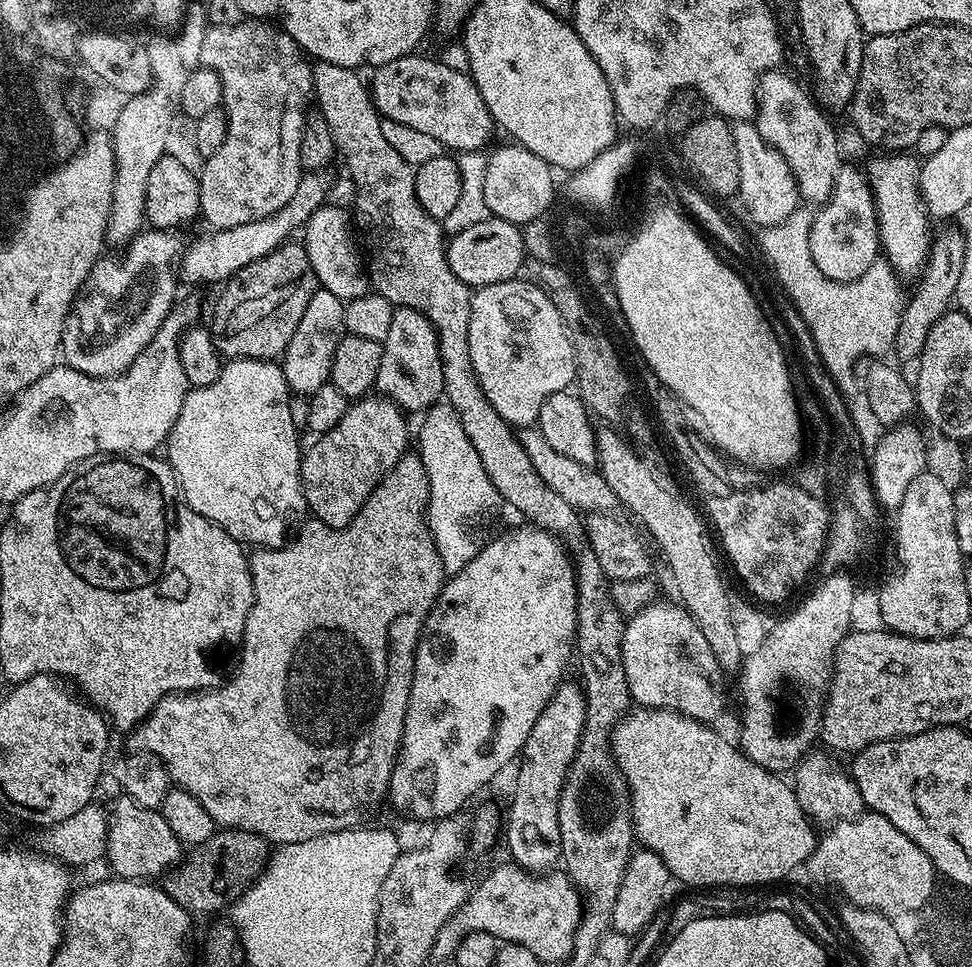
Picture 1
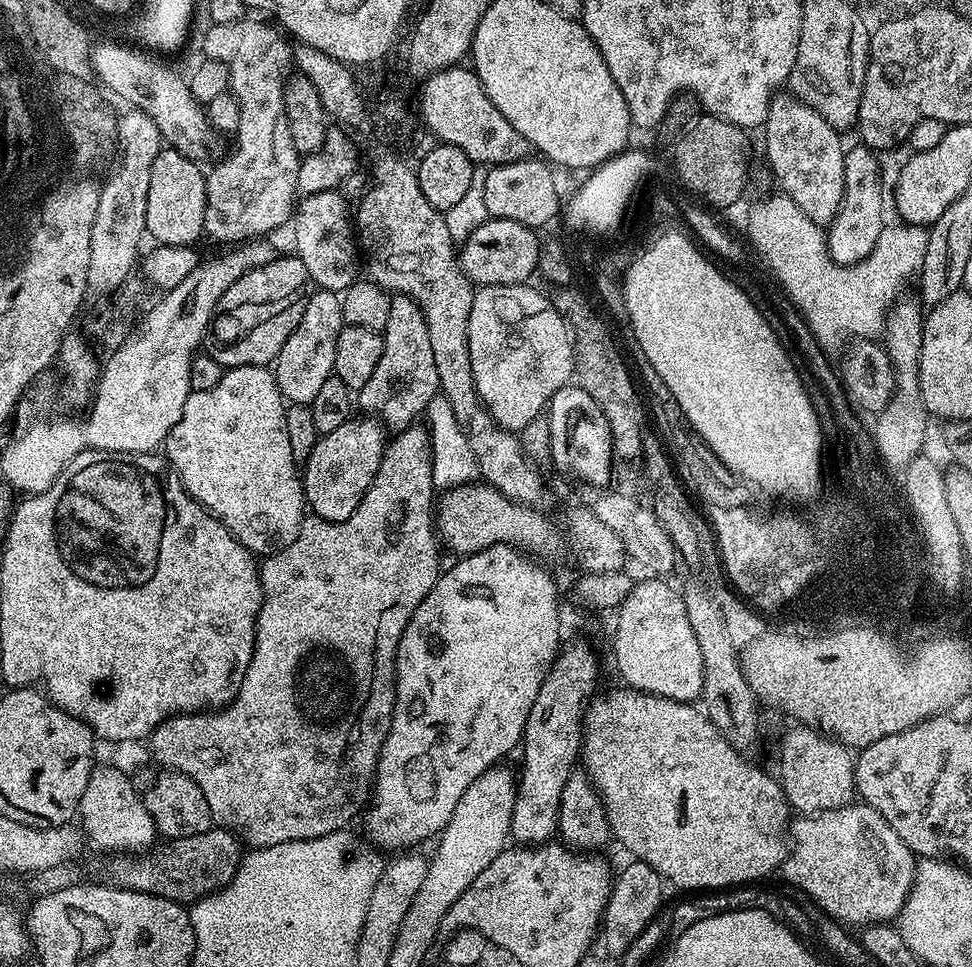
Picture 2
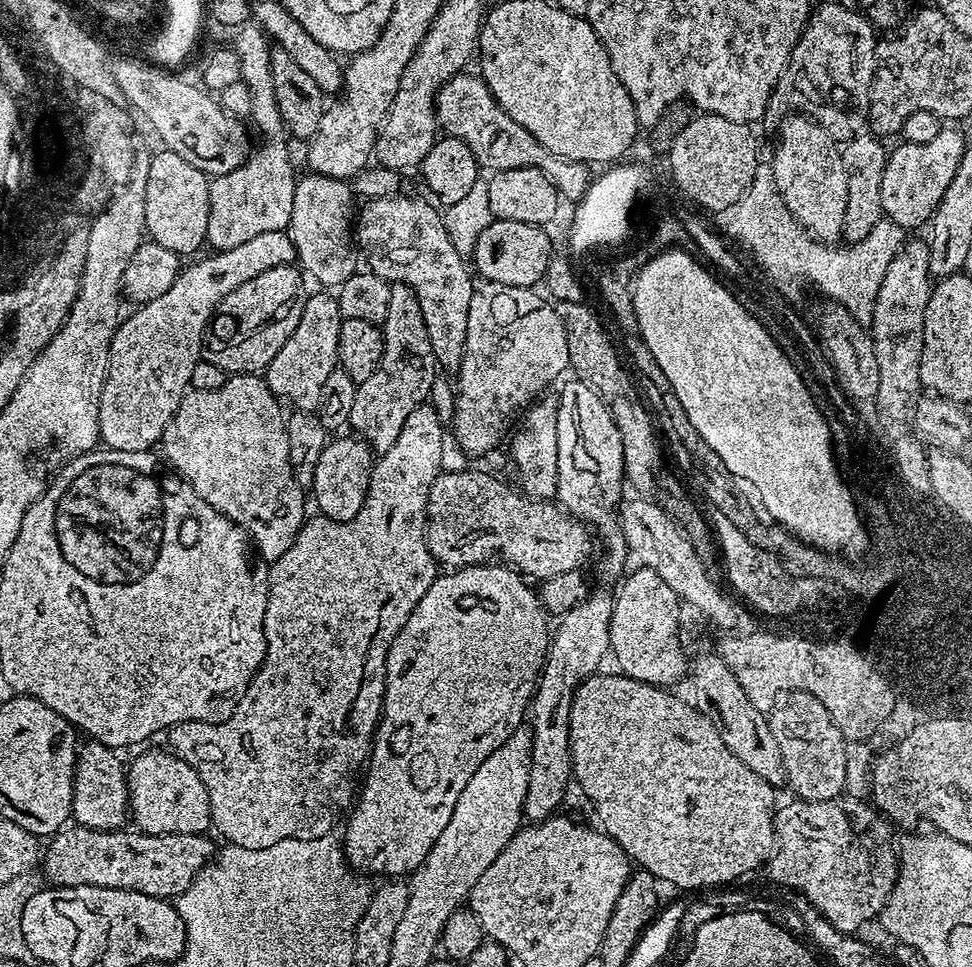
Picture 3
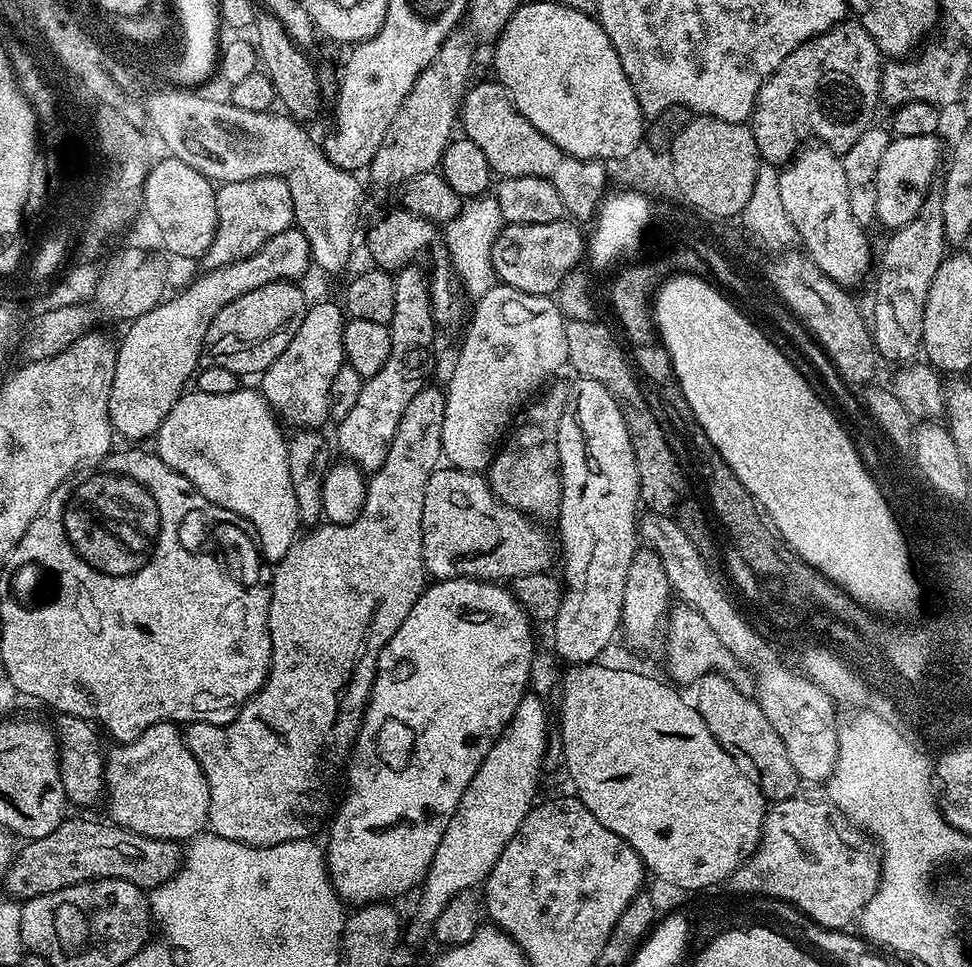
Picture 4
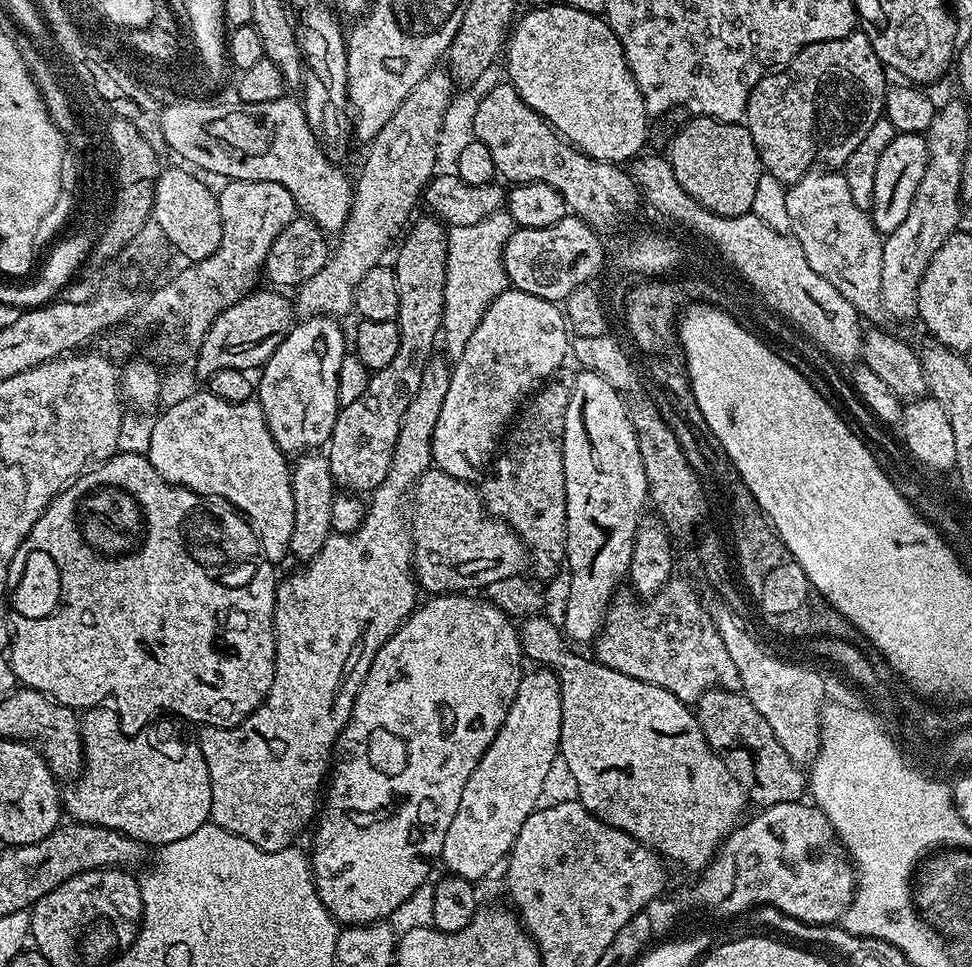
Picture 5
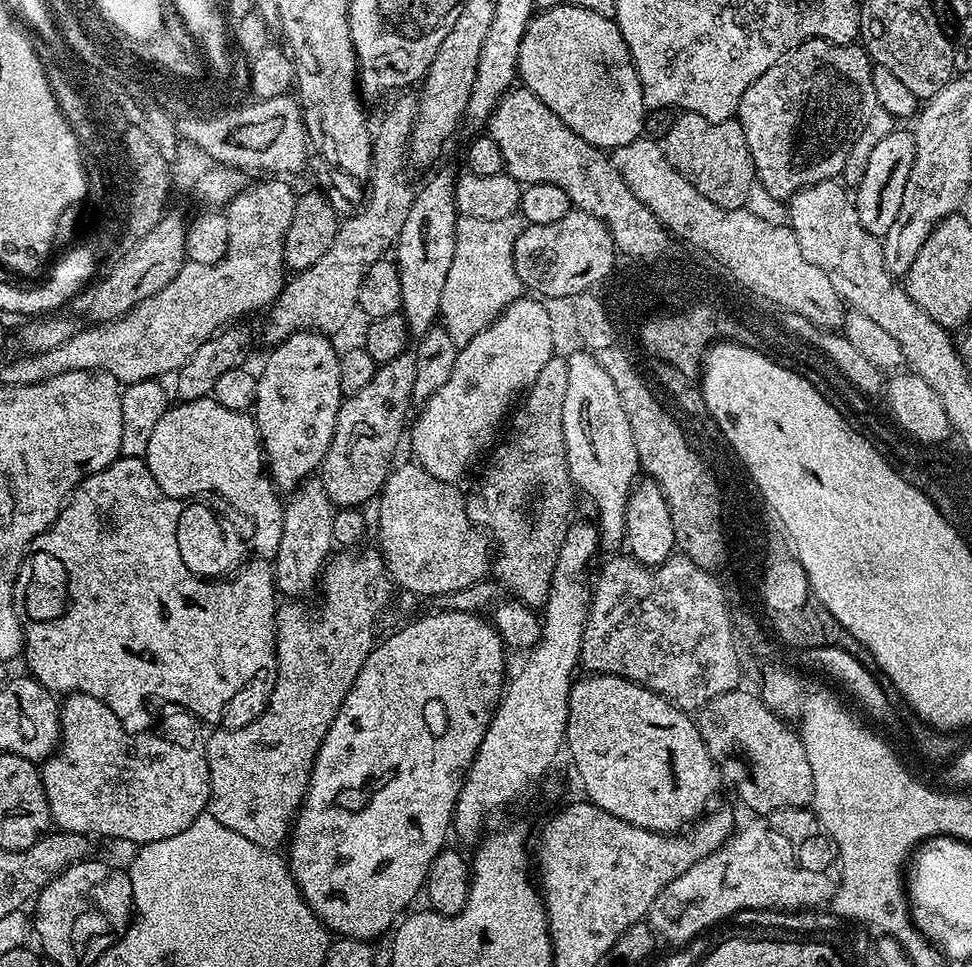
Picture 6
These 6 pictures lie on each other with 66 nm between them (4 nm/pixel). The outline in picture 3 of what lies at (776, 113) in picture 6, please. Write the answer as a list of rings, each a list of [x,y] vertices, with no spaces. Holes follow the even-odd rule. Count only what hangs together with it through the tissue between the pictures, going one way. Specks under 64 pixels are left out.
[[[824,4],[813,11],[772,94],[772,104],[778,111],[817,120],[838,142],[850,141],[869,127],[872,84],[877,68],[877,29],[867,15],[853,8],[847,8],[844,4]]]

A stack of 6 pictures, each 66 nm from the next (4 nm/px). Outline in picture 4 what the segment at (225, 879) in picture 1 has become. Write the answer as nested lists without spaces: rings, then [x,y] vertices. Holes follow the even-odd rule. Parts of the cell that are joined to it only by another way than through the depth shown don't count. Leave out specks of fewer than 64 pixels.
[[[66,818],[54,831],[46,834],[46,838],[27,841],[2,878],[2,884],[8,887],[4,887],[7,895],[23,902],[42,894],[54,894],[54,890],[62,890],[66,886],[102,878],[118,878],[151,890],[180,871],[182,848],[177,841],[146,838],[119,828],[115,822],[101,820]]]

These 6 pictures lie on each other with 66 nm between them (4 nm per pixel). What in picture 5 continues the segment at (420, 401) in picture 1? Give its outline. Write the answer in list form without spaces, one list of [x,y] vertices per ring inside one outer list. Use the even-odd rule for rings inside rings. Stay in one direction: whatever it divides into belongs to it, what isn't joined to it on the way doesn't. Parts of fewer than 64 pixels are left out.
[[[425,215],[407,229],[408,237],[406,237],[406,232],[403,237],[404,245],[401,246],[400,253],[396,256],[396,264],[394,263],[398,292],[398,310],[395,322],[400,331],[398,354],[394,354],[390,366],[369,375],[366,394],[362,394],[362,398],[357,398],[355,402],[341,407],[334,422],[332,439],[326,445],[330,474],[341,489],[352,494],[371,494],[378,486],[382,486],[382,482],[390,470],[390,462],[394,458],[394,446],[398,442],[402,414],[406,410],[406,406],[410,406],[410,398],[414,398],[414,394],[418,394],[418,382],[422,382],[422,370],[426,370],[426,362],[432,359],[434,355],[432,347],[436,344],[436,336],[438,340],[442,332],[444,287],[446,286],[446,266],[448,265],[448,228],[436,216]]]

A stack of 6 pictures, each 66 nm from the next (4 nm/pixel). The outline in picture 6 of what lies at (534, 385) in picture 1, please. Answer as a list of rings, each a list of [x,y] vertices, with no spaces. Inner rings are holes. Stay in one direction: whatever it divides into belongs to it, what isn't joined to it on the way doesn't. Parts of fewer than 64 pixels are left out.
[[[536,298],[515,300],[486,330],[467,341],[460,348],[458,358],[454,362],[454,374],[450,374],[450,382],[446,382],[446,386],[442,386],[435,395],[429,397],[426,406],[428,408],[421,412],[416,425],[414,420],[410,436],[412,432],[415,463],[434,474],[434,478],[447,484],[459,485],[460,479],[467,474],[468,467],[479,458],[480,451],[495,438],[496,427],[503,422],[504,415],[506,420],[517,401],[536,381],[538,374],[542,374],[542,366],[546,366],[546,362],[552,360],[557,351],[556,340],[552,337],[552,316],[539,303],[543,304]]]

